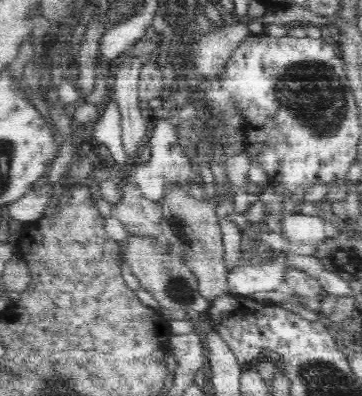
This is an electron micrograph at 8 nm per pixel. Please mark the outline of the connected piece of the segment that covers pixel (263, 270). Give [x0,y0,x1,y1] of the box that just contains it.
[227,256,285,295]

